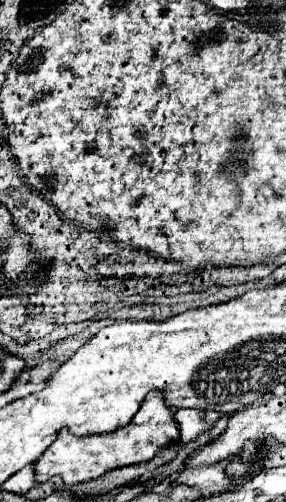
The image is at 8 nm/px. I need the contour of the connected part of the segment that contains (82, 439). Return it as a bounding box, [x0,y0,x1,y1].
[35,390,179,486]

